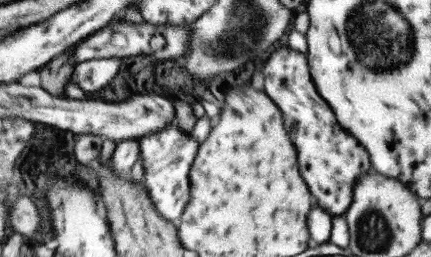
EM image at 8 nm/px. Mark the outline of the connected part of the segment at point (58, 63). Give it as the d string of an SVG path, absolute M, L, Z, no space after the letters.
M75 43L67 45L65 50L49 60L38 71L40 87L53 96L65 98L65 85L74 68L74 62L70 60L73 50L75 50Z

